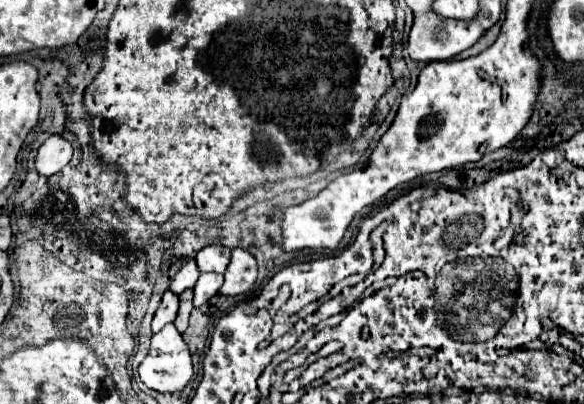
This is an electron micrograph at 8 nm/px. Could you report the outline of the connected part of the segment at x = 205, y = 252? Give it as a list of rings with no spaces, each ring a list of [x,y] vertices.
[[[207,245],[195,255],[195,263],[199,271],[213,271],[213,273],[225,273],[231,259],[231,249],[223,245]]]

